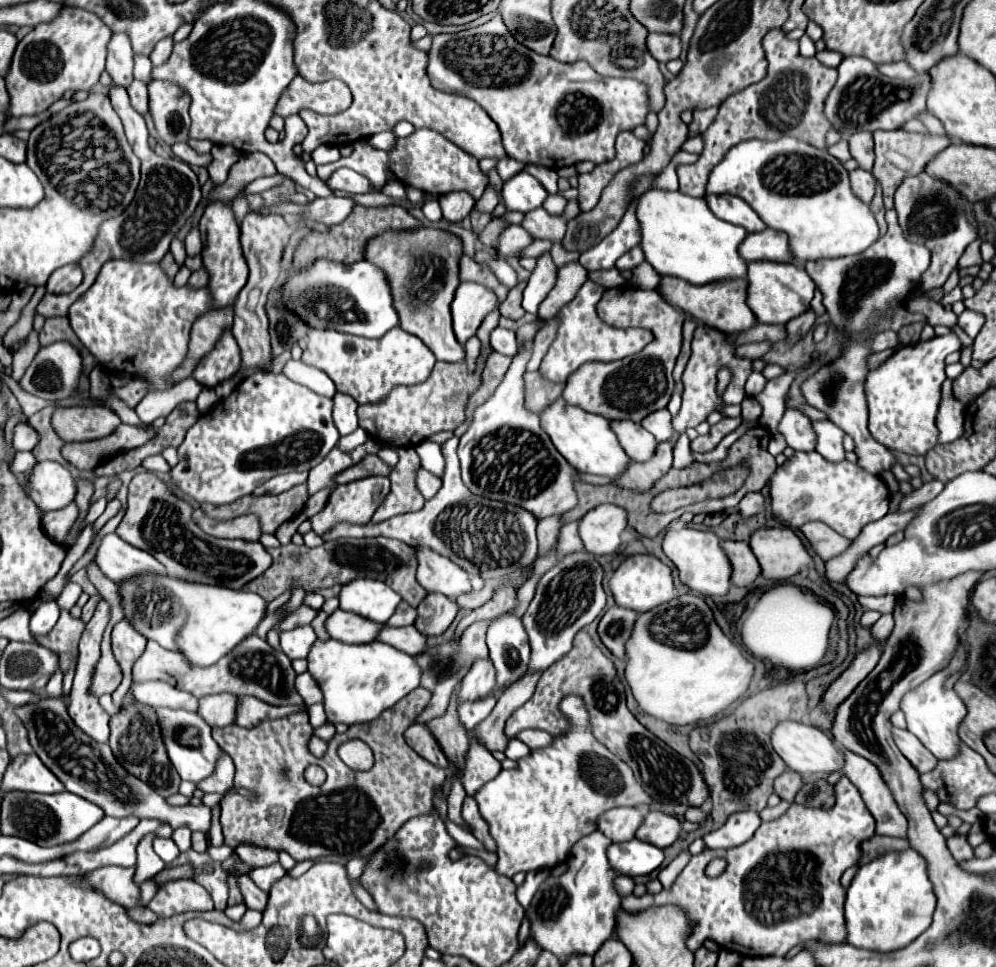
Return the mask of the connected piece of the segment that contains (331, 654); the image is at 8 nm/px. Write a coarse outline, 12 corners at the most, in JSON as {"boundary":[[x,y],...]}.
{"boundary":[[316,639],[306,661],[334,725],[372,721],[420,685],[378,641]]}

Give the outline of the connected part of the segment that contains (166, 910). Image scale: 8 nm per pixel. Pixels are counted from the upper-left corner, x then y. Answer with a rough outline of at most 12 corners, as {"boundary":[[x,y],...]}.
{"boundary":[[192,879],[164,883],[147,907],[158,917],[212,911]]}

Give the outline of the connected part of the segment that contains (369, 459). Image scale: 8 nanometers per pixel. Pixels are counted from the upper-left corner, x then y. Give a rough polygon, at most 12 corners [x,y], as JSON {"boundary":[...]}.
{"boundary":[[366,455],[342,471],[336,483],[352,483],[370,475],[388,477],[392,467],[378,455]]}

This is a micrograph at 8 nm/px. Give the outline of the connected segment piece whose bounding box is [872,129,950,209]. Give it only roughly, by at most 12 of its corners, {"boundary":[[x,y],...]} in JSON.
{"boundary":[[874,131],[872,175],[884,207],[908,171],[950,145],[948,137]]}

